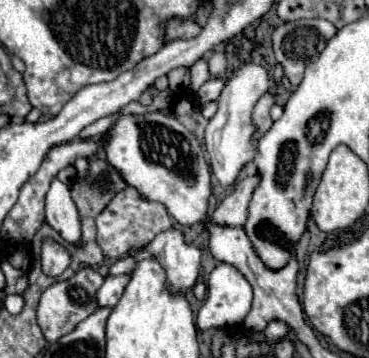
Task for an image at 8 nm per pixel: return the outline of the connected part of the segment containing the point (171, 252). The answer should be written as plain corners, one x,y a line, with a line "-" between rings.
171,228
169,232
161,232
155,236
153,242
149,242
145,248
141,248
141,252
135,252
135,254
129,254
125,258
119,258
115,264
111,264
109,268
109,274
125,274
129,272
133,266
135,266
135,260
145,260
145,258
153,258
157,260
165,274
167,274
167,290
171,294
177,294
177,292
185,292
185,290
191,290
197,276
199,276
199,262
201,262
201,250
195,248
195,246
189,246
185,244
183,240
183,234
175,228

